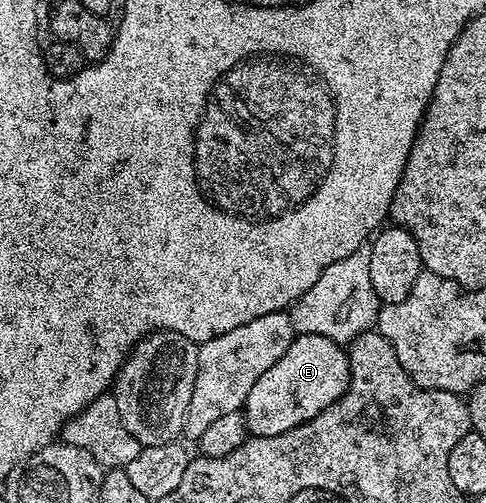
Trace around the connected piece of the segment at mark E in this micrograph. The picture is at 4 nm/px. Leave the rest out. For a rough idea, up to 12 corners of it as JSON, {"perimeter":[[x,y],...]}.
{"perimeter":[[298,335],[248,393],[246,430],[276,437],[340,401],[343,344]]}

